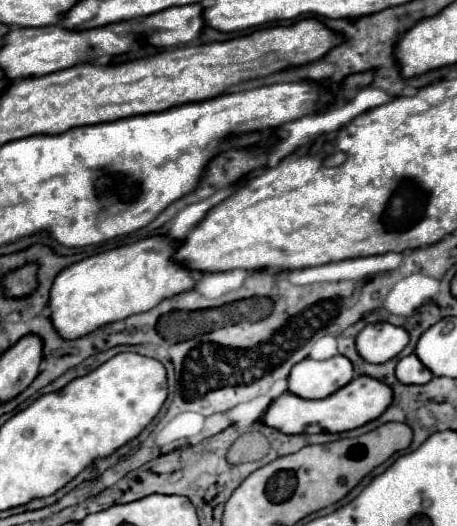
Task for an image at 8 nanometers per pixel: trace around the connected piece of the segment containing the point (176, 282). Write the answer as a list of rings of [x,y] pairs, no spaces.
[[[153,235],[91,255],[65,267],[51,287],[49,309],[53,327],[63,339],[77,339],[107,323],[149,311],[163,299],[191,291],[205,273],[181,269],[181,265],[173,261],[177,245],[181,245],[181,239],[165,239],[161,235]]]

